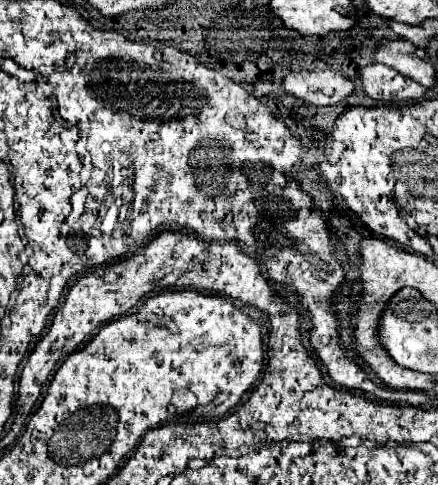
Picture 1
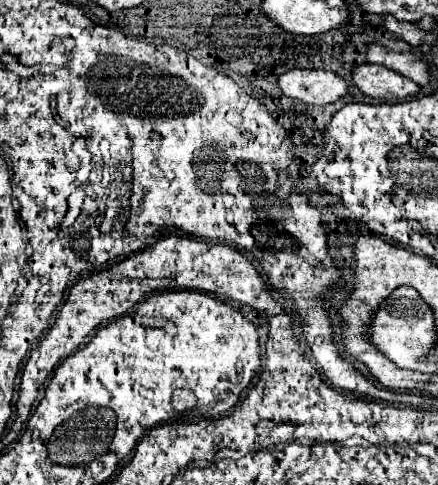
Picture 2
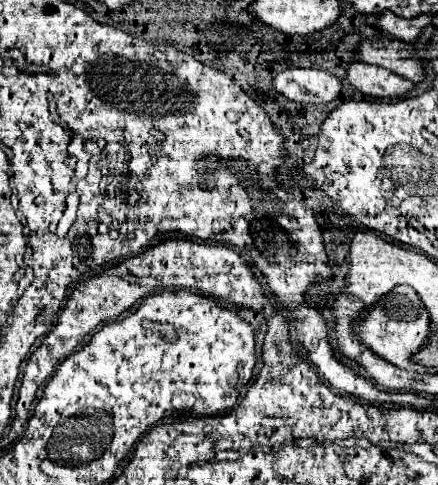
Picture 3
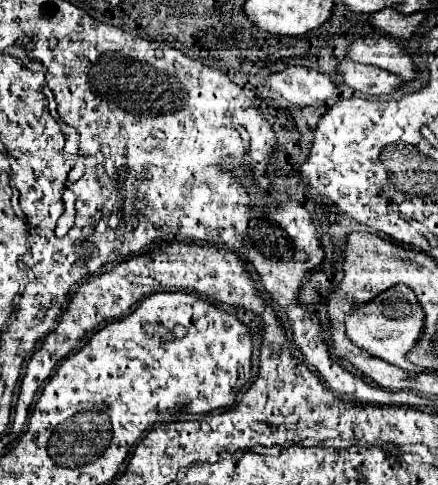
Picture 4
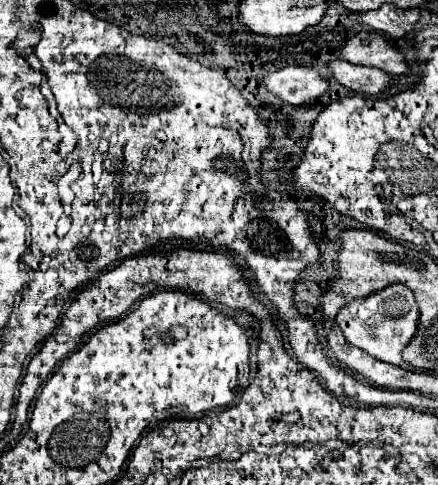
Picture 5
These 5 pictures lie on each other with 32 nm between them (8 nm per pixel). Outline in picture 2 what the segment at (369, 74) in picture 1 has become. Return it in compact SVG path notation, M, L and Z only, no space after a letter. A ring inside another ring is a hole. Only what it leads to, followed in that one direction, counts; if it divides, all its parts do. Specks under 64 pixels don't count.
M378 64L354 66L350 78L362 94L378 100L404 100L420 94L418 84Z

